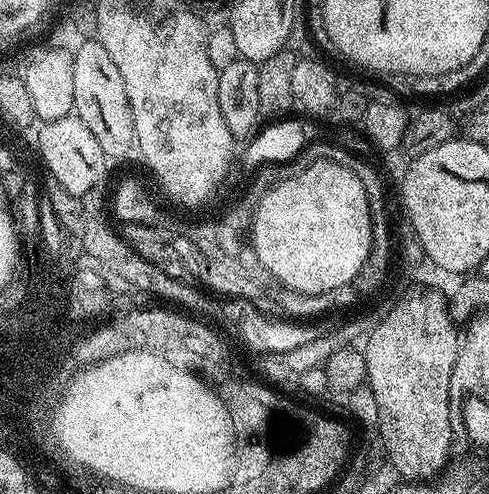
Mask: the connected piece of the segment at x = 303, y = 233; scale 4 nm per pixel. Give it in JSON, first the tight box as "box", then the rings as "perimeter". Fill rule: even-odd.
{"box":[251,165,373,297],"perimeter":[[[316,165],[303,170],[299,176],[291,176],[285,182],[276,184],[262,197],[260,206],[257,212],[254,213],[251,230],[251,242],[255,253],[259,255],[259,260],[263,261],[263,265],[267,267],[279,282],[289,288],[299,289],[302,296],[312,297],[323,293],[331,287],[339,285],[347,285],[347,281],[351,277],[355,277],[355,273],[359,269],[363,269],[363,261],[367,248],[373,244],[373,213],[366,206],[366,197],[364,187],[358,182],[356,176],[350,174],[350,171],[345,167],[334,165]]]}

